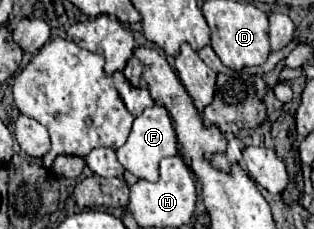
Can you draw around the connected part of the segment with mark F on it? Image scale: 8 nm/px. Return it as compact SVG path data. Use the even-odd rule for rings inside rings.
M154 104L154 106L146 108L146 110L134 120L134 126L132 126L132 132L130 132L126 144L116 150L118 162L120 162L128 172L132 172L136 178L150 180L150 182L156 182L156 180L158 180L158 162L160 162L162 158L174 156L174 154L178 154L176 132L174 132L174 126L172 126L172 120L170 120L166 108L160 106L160 104Z

